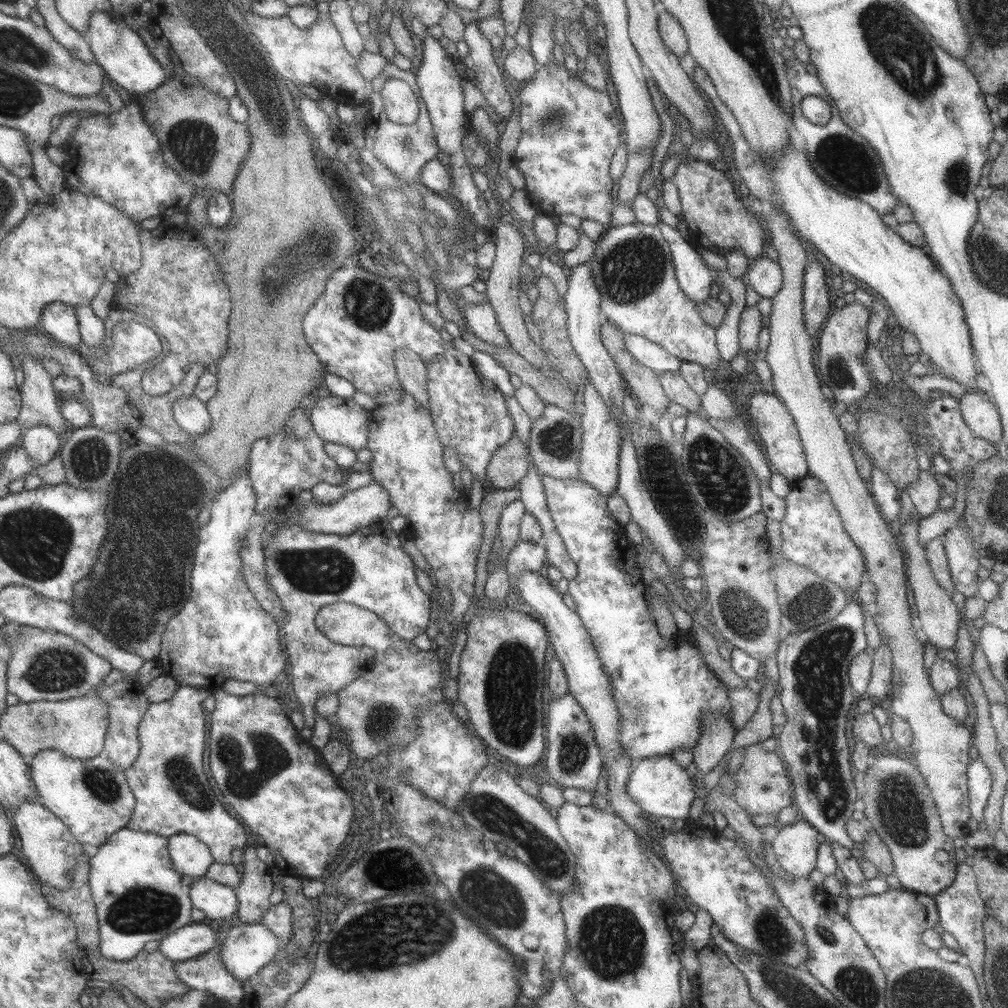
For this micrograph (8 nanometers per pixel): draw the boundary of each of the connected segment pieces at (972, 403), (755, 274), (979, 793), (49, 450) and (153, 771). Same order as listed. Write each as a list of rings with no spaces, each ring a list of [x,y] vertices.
[[[985,392],[965,393],[957,399],[961,417],[969,430],[991,444],[1003,443],[1003,430],[996,407]]]
[[[763,254],[749,263],[744,281],[753,288],[759,297],[771,299],[779,290],[781,282],[780,267]]]
[[[980,758],[970,760],[967,766],[968,810],[979,823],[984,816],[986,801],[992,788],[992,777]]]
[[[35,426],[25,430],[22,447],[36,464],[49,464],[60,454],[61,436],[51,426]]]
[[[180,686],[171,700],[150,704],[138,730],[142,742],[141,755],[138,762],[126,772],[128,784],[137,798],[136,812],[128,827],[168,837],[180,833],[198,836],[199,840],[209,845],[215,861],[231,863],[231,852],[237,848],[246,849],[250,846],[253,835],[246,829],[245,823],[227,812],[227,808],[219,800],[205,772],[206,757],[203,756],[203,752],[205,752],[205,746],[208,746],[207,719],[209,714],[205,714],[203,702],[211,696],[211,693],[213,692],[209,689],[203,690],[203,687]]]

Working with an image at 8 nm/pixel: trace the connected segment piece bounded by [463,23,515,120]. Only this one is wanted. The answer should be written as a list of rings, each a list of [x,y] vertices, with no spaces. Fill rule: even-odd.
[[[471,23],[464,41],[470,49],[469,55],[463,60],[467,80],[481,90],[487,104],[495,108],[501,118],[508,120],[515,110],[515,104],[505,85],[504,70],[497,66],[496,48],[491,39],[483,33],[479,23]]]

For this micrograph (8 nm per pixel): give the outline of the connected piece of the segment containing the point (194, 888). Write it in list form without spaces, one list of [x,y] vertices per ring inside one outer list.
[[[211,878],[194,880],[188,889],[194,906],[205,911],[209,920],[215,919],[222,923],[233,919],[239,910],[236,890]]]

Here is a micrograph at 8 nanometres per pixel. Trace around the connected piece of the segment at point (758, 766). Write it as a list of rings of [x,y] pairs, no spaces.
[[[761,742],[745,747],[743,763],[735,772],[735,790],[731,794],[734,802],[743,808],[749,815],[778,814],[787,806],[792,806],[793,790],[785,764],[780,760],[777,751],[765,752],[761,748]]]

